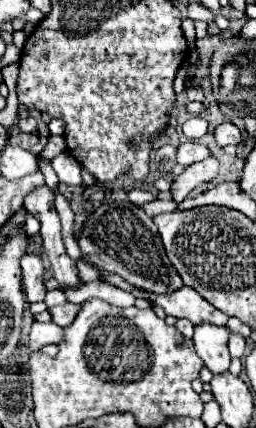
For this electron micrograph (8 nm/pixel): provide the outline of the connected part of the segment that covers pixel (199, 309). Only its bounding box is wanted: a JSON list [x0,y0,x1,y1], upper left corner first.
[147,286,229,326]

